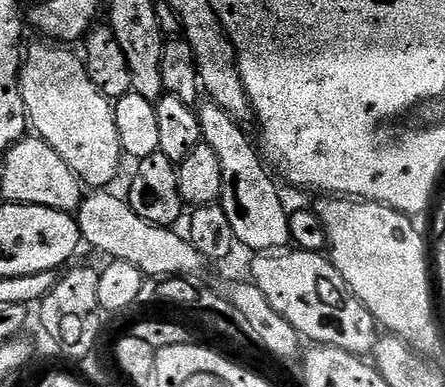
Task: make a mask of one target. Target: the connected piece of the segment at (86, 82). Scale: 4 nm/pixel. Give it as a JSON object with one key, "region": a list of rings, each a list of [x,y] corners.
{"region":[[[44,43],[48,45],[32,45],[27,46],[26,57],[27,60],[23,62],[20,66],[20,94],[22,95],[22,103],[24,104],[24,109],[28,112],[28,119],[31,128],[34,130],[35,136],[39,137],[40,140],[46,142],[50,147],[54,147],[54,151],[58,151],[58,155],[62,155],[62,159],[70,168],[75,171],[76,176],[80,178],[81,182],[85,186],[91,187],[93,190],[100,191],[108,185],[116,177],[116,172],[120,169],[120,161],[122,162],[122,150],[120,148],[120,140],[118,139],[118,129],[114,123],[114,105],[111,100],[96,90],[94,83],[90,83],[90,75],[86,71],[83,60],[79,56],[76,57],[71,53],[71,48],[68,47],[57,47],[52,43]]]}

